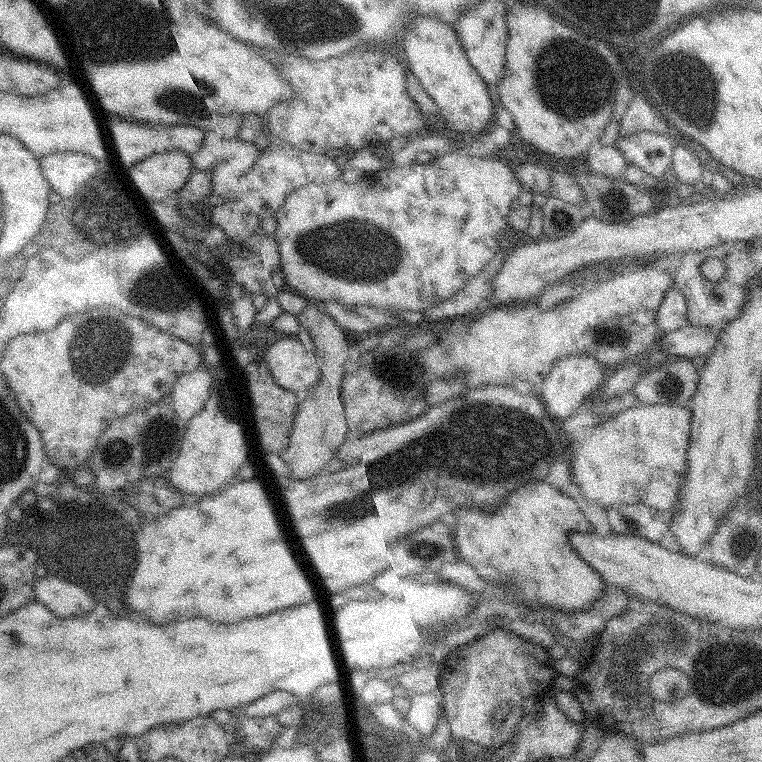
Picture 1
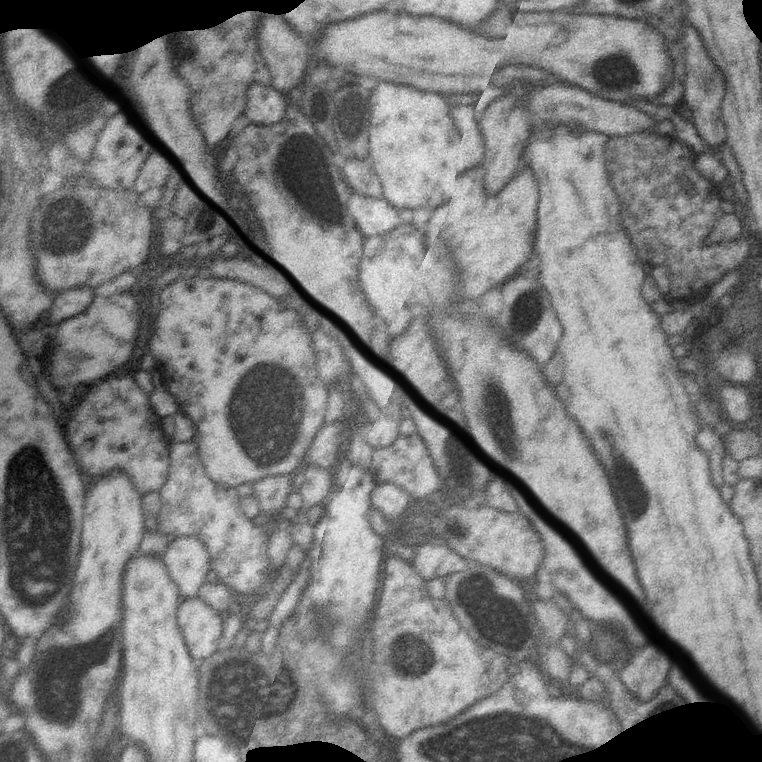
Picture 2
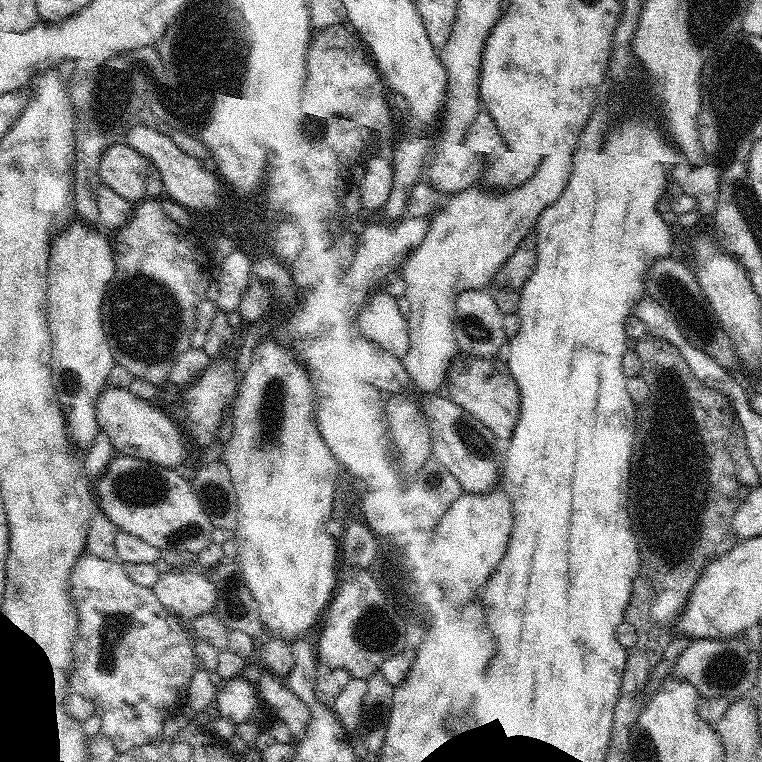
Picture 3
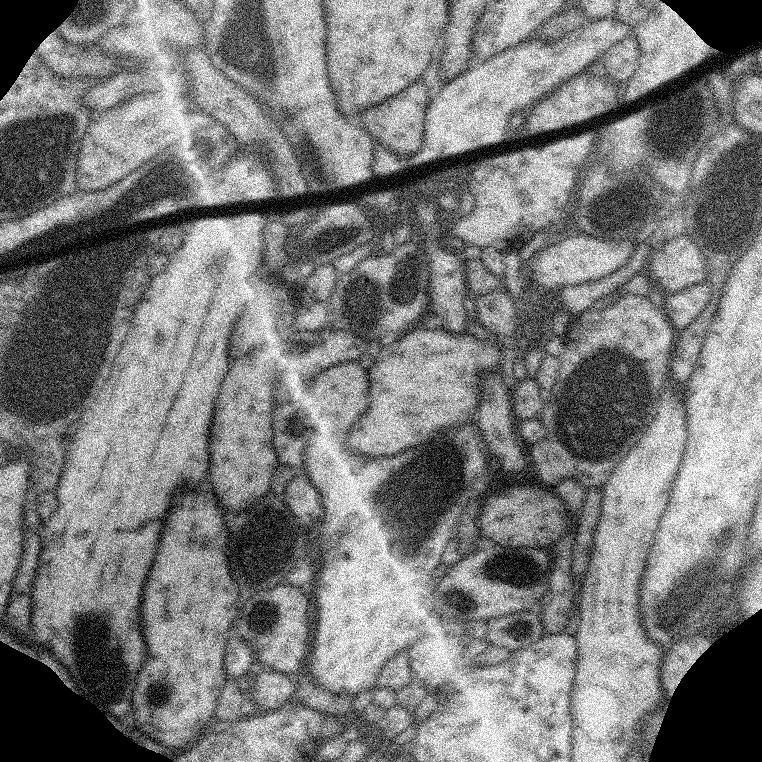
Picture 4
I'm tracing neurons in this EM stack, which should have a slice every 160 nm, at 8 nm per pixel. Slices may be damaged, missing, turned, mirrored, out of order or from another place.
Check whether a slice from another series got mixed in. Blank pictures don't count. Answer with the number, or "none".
none

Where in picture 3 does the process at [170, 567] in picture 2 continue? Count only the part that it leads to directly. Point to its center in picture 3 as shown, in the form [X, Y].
[114, 212]

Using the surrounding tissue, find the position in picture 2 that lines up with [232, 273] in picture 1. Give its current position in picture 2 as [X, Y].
[280, 534]

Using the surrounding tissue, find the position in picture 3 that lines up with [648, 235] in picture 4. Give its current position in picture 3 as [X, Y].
[165, 145]

